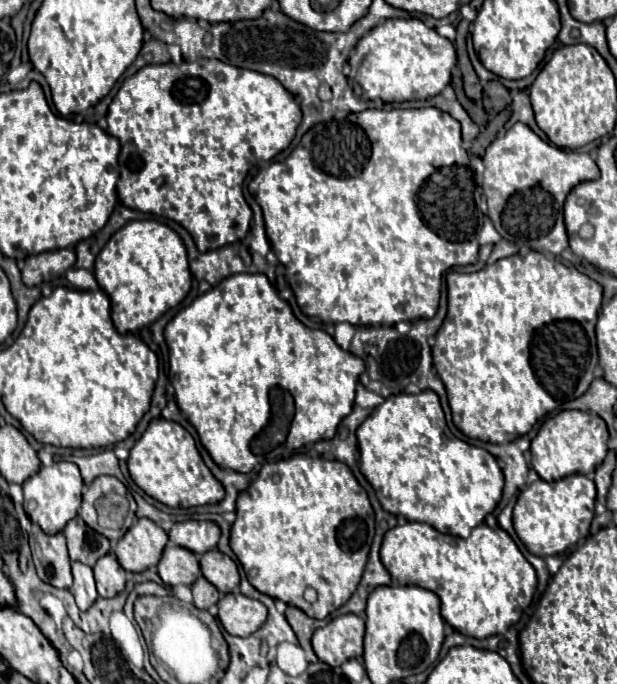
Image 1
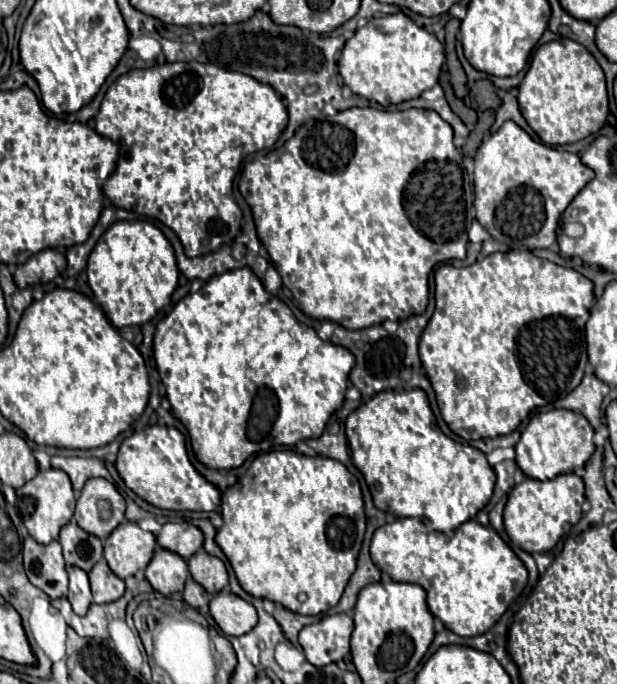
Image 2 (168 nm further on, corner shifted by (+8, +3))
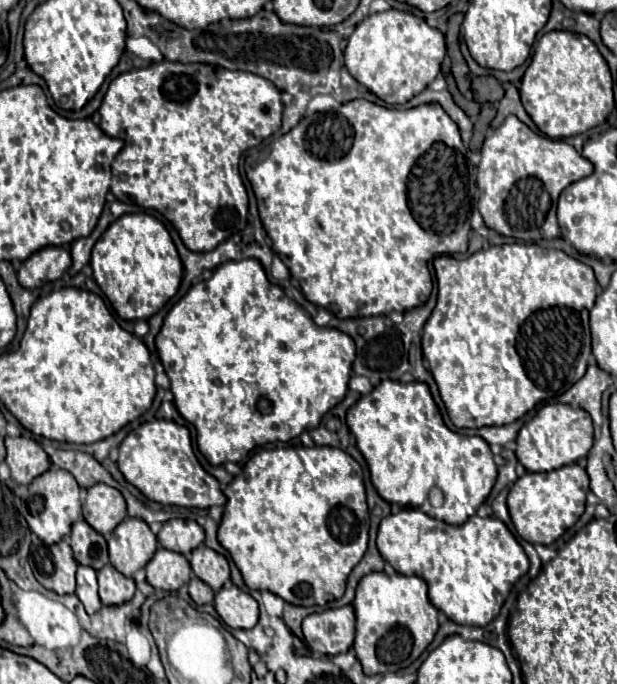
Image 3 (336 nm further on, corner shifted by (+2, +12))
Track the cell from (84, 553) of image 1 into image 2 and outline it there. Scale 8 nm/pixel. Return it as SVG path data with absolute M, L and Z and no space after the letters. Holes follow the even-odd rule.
M74 519L64 525L58 541L62 545L66 565L76 565L84 571L90 571L94 563L102 559L102 541L96 535L80 529Z

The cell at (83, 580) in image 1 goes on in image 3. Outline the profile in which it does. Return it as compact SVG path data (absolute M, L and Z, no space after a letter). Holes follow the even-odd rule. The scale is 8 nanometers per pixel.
M80 566L76 572L76 580L78 580L78 588L76 588L76 596L80 598L80 602L84 604L88 614L94 614L102 608L102 602L98 598L98 582L96 582L96 570L94 568L86 568Z

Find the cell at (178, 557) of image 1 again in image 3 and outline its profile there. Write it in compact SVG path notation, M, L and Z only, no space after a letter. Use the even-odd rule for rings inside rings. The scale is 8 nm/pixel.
M158 548L154 558L146 564L148 584L166 592L176 592L180 586L188 584L190 574L190 562L182 554L166 548Z

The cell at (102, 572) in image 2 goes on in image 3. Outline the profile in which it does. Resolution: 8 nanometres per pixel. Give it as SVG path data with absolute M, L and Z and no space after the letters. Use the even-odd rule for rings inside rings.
M106 564L98 572L98 584L100 584L100 600L104 606L118 606L128 600L132 600L136 586L132 578L122 576L112 564Z

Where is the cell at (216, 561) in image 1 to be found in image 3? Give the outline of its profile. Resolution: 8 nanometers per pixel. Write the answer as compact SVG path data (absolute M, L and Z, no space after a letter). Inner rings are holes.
M204 544L192 552L190 566L192 566L192 572L202 582L206 582L214 592L218 592L224 586L224 582L230 578L228 560Z

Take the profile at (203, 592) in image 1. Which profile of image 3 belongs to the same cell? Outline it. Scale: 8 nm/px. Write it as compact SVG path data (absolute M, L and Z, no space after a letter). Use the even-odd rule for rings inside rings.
M192 576L188 590L190 590L190 598L194 600L194 604L198 604L198 606L214 604L214 592L212 592L212 588L208 584L204 584L202 580L198 580L196 576Z

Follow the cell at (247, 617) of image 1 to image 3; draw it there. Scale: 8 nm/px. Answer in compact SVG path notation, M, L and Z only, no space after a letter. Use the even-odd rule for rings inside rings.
M234 584L224 586L216 594L216 612L230 628L248 630L258 622L258 602Z

